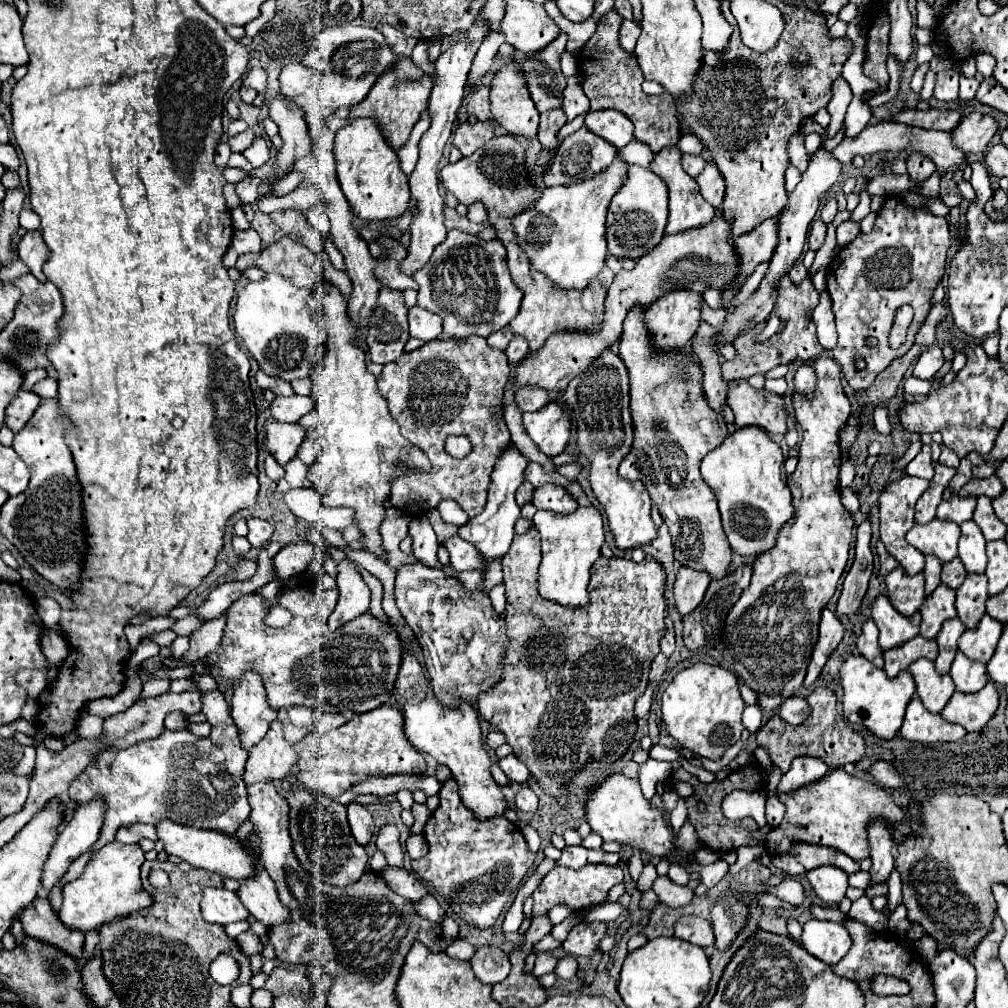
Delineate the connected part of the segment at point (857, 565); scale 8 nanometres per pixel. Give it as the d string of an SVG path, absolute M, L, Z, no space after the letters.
M866 518L858 526L856 534L856 554L854 554L854 564L848 570L848 576L844 580L844 588L838 600L838 614L854 614L866 594L868 580L872 574L872 552L870 552L870 520Z

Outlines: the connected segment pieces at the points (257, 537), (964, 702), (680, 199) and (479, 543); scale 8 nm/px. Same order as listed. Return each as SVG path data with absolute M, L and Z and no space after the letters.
M250 518L248 528L250 528L250 532L248 532L246 538L254 548L264 548L274 534L272 524L266 522L266 520L260 520L260 518Z
M988 682L980 692L976 694L960 694L954 692L954 696L948 700L940 716L946 722L962 724L968 732L982 730L986 722L994 716L998 708L998 690L992 682Z
M668 146L668 148L662 148L658 154L654 154L654 158L650 162L650 170L654 174L658 174L668 186L670 218L668 218L668 232L666 234L676 234L676 232L682 232L682 230L688 230L688 228L702 226L704 222L708 222L716 214L716 210L700 196L700 188L698 188L696 180L682 170L680 156L682 154L678 152L676 146Z
M508 446L508 450L500 456L500 460L494 466L492 472L492 482L490 482L490 490L488 490L488 504L484 508L484 512L472 520L468 520L464 526L460 526L458 534L468 540L470 544L476 546L476 550L480 552L480 560L482 560L482 568L478 570L466 570L466 572L456 572L456 578L466 586L468 592L484 592L484 576L488 572L490 562L494 560L502 560L504 554L508 552L512 538L514 538L514 524L520 518L520 506L514 500L514 492L516 488L524 482L524 468L526 468L528 460L518 452L516 446Z

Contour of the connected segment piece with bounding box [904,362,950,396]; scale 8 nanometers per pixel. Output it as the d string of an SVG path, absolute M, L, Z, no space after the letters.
M946 362L946 364L936 372L936 376L930 378L930 380L918 380L918 378L910 376L910 378L906 380L906 384L904 384L904 392L906 392L906 394L912 394L912 396L926 396L926 394L930 394L930 392L938 386L938 382L944 378L944 374L946 374L948 370L950 370L950 364Z

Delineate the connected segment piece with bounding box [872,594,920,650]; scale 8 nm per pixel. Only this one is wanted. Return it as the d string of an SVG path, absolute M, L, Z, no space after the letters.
M880 594L872 602L872 618L880 630L880 648L890 650L894 646L900 646L914 638L918 634L920 626L920 614L904 616L896 612L888 600L888 596Z

